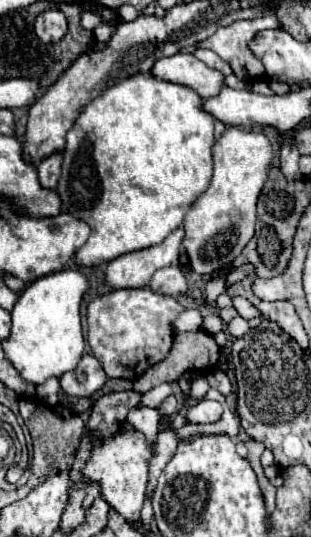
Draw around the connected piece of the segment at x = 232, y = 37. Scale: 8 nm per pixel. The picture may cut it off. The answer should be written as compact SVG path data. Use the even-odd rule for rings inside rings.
M262 16L256 20L238 20L230 26L222 26L214 32L214 36L208 36L204 42L200 42L202 48L214 50L218 56L222 56L234 70L234 74L250 82L254 78L264 76L262 62L248 50L248 42L254 38L256 32L266 28L278 28L276 16Z

